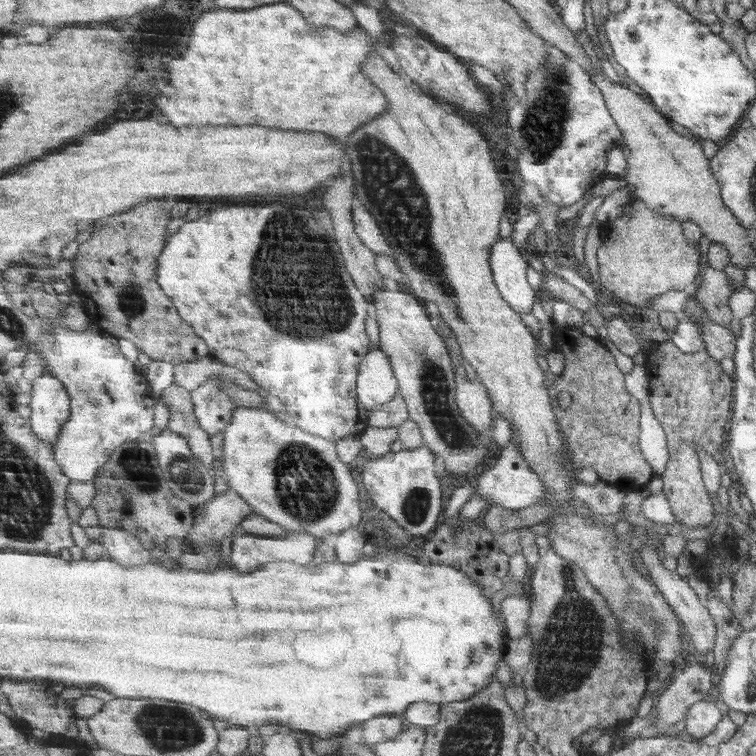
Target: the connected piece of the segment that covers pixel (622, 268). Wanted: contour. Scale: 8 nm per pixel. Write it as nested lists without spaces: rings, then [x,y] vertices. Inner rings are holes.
[[[632,200],[627,206],[623,221],[614,225],[613,231],[603,235],[601,247],[601,282],[606,293],[638,308],[651,308],[653,298],[670,290],[685,291],[692,287],[692,281],[700,274],[700,249],[684,234],[683,225],[675,218],[656,214],[644,202]]]

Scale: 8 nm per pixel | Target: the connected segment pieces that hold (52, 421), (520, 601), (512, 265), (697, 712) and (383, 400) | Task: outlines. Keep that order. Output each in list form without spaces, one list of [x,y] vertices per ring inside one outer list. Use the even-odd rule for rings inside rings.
[[[49,370],[33,381],[32,417],[35,433],[50,444],[58,444],[60,434],[71,420],[71,394],[67,386]]]
[[[531,594],[509,595],[502,603],[502,613],[508,625],[509,638],[520,640],[528,633],[528,624],[533,615]]]
[[[512,238],[500,239],[491,256],[496,284],[512,308],[520,314],[531,313],[543,292],[536,292],[529,279],[529,255]]]
[[[706,699],[700,700],[690,706],[682,727],[693,738],[701,739],[703,736],[708,736],[722,720],[724,715],[720,712],[718,703]]]
[[[381,342],[371,346],[364,359],[359,376],[359,397],[368,411],[388,404],[401,392],[401,384],[389,354]]]

